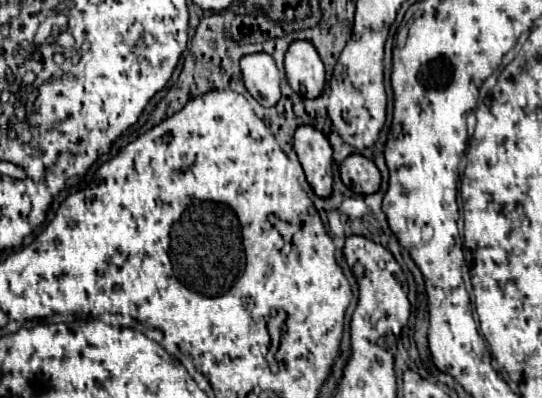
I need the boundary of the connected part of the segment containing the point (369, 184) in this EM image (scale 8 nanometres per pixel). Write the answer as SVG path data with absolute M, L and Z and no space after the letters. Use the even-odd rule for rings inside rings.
M350 155L340 165L342 183L360 195L370 195L380 189L380 171L374 161L366 159L364 155Z

